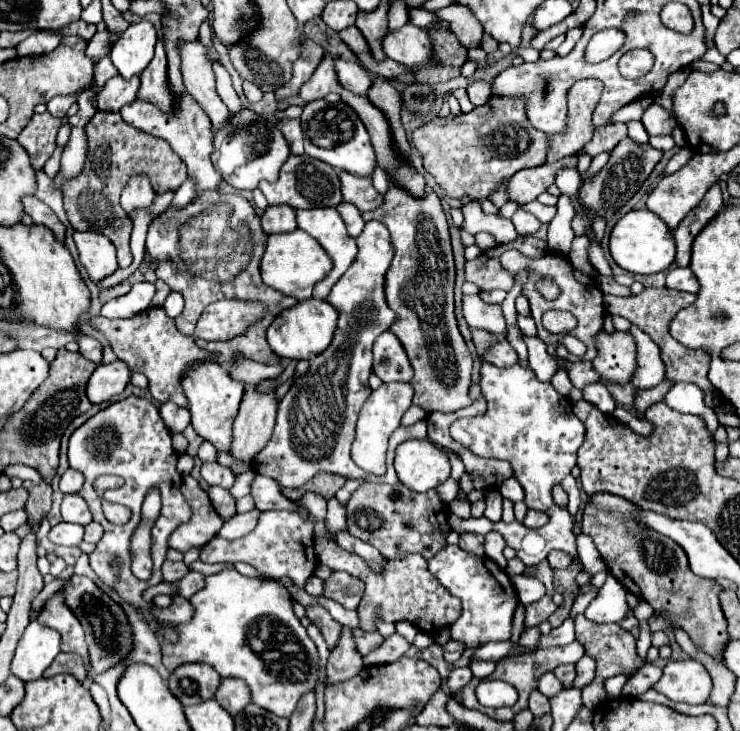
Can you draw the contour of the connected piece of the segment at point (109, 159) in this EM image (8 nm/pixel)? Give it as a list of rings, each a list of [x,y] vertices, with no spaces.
[[[97,111],[87,125],[87,137],[89,137],[89,153],[83,173],[77,179],[67,181],[63,187],[65,211],[73,229],[103,233],[117,249],[119,267],[129,267],[133,261],[129,249],[131,219],[119,205],[119,195],[125,183],[129,181],[131,175],[145,173],[149,175],[157,191],[161,193],[175,191],[185,181],[187,169],[181,157],[177,157],[177,153],[169,147],[169,143],[139,129],[133,129],[131,125],[125,125],[119,113]]]

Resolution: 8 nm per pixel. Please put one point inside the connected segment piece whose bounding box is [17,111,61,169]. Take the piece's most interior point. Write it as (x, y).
(38, 138)

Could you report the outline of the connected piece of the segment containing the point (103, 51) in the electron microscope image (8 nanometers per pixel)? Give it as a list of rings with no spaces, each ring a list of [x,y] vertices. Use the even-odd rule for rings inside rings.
[[[109,29],[105,31],[97,31],[97,35],[87,43],[87,49],[85,49],[85,55],[89,59],[103,59],[103,57],[109,57],[111,53],[111,47],[113,43],[119,39],[119,33],[111,33]]]

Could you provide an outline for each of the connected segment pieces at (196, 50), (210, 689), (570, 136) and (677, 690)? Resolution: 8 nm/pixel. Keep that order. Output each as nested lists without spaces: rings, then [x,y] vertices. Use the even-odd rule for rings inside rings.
[[[199,41],[187,43],[181,49],[183,59],[183,83],[189,93],[199,101],[199,105],[209,115],[213,129],[221,129],[221,125],[229,123],[229,109],[221,101],[215,91],[215,73],[205,57],[205,47]]]
[[[187,663],[171,673],[167,685],[183,705],[197,705],[215,697],[215,691],[221,685],[221,677],[211,669],[211,665]]]
[[[585,79],[576,82],[568,94],[567,131],[561,135],[551,135],[551,151],[547,161],[559,161],[591,141],[593,125],[591,115],[601,97],[603,83],[598,79]]]
[[[693,659],[669,661],[663,667],[663,677],[655,683],[659,693],[675,703],[707,703],[713,683],[707,669]]]

